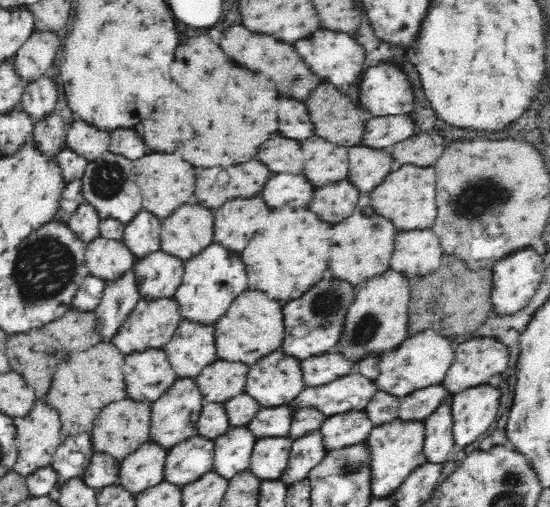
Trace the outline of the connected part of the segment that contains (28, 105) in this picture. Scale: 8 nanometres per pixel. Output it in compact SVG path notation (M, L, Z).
M50 75L43 76L36 82L26 84L19 108L25 114L29 114L33 121L45 119L55 109L57 94L57 86L55 86L54 79Z

